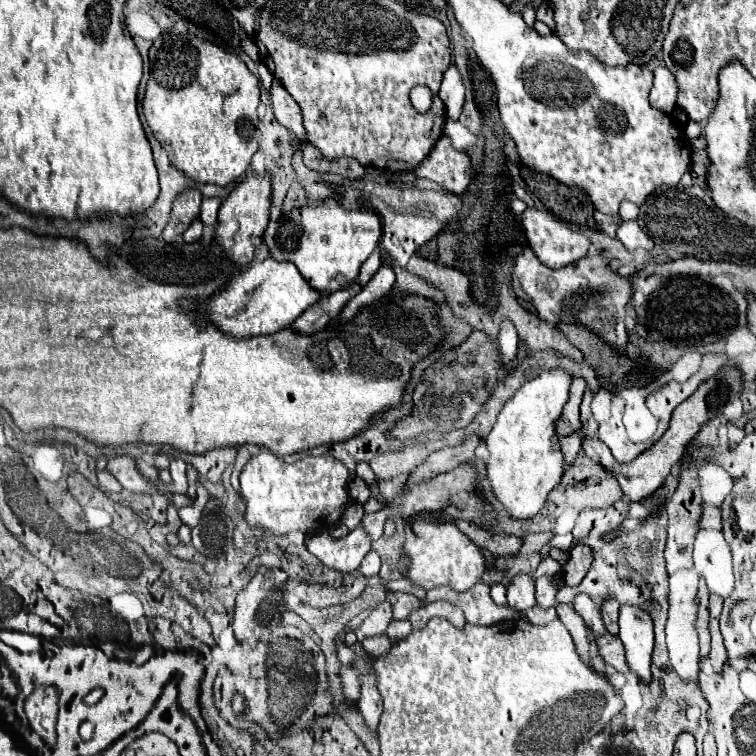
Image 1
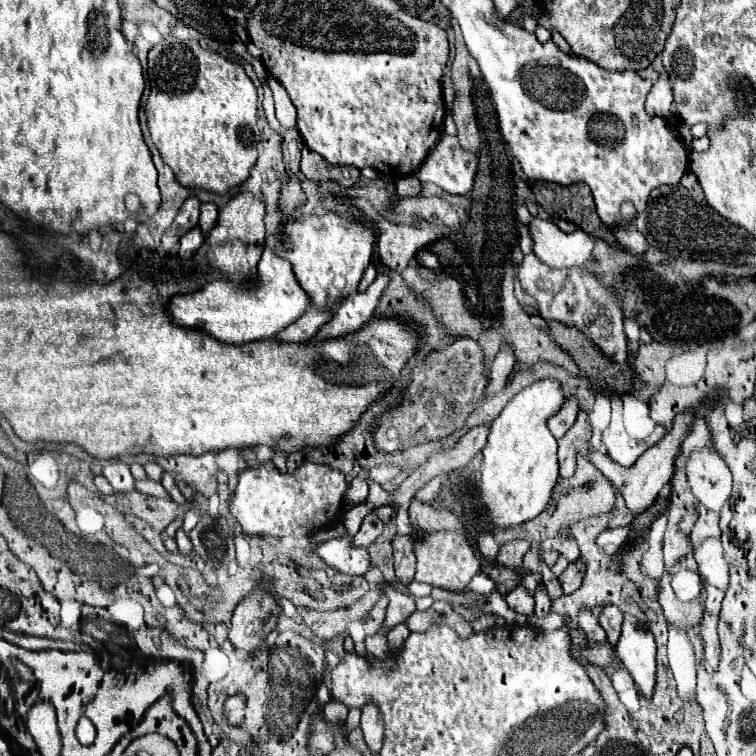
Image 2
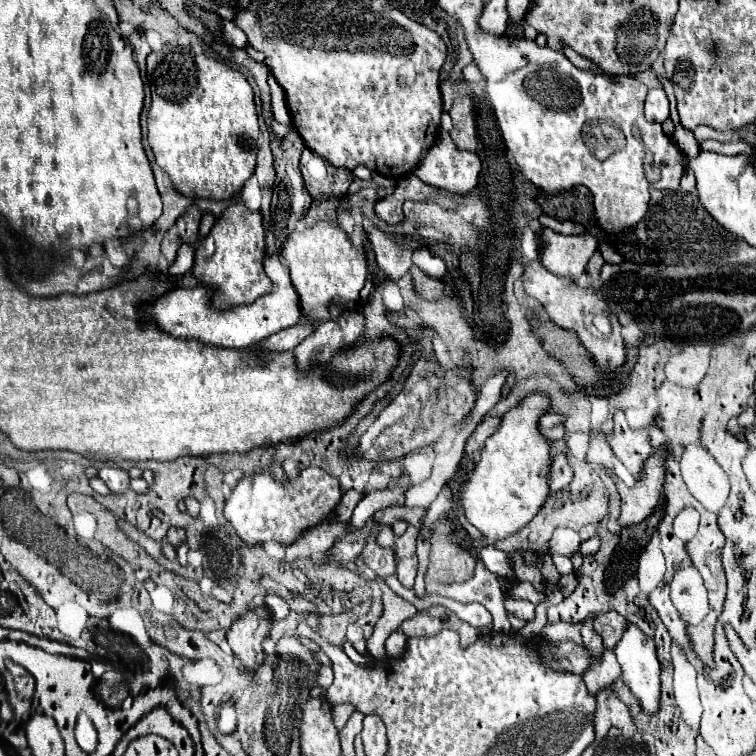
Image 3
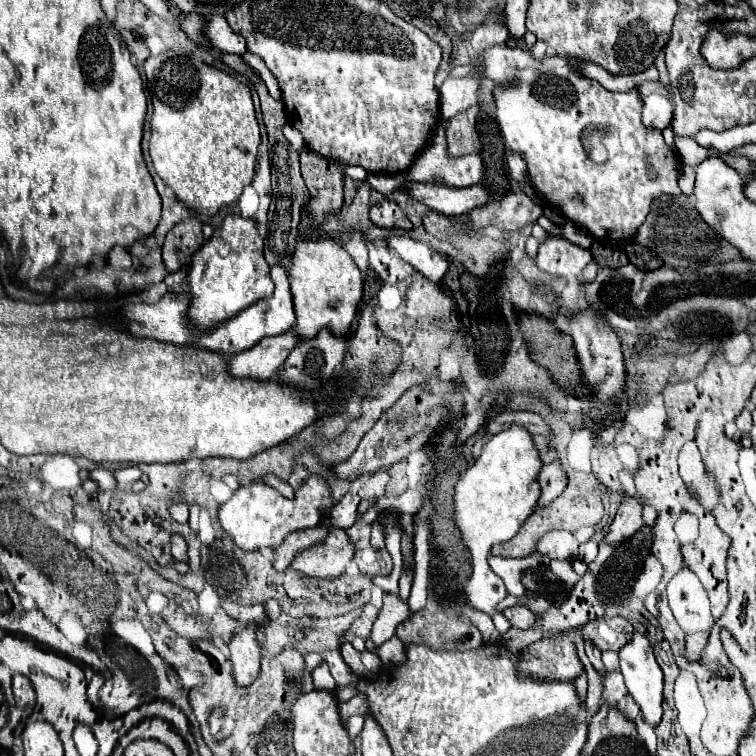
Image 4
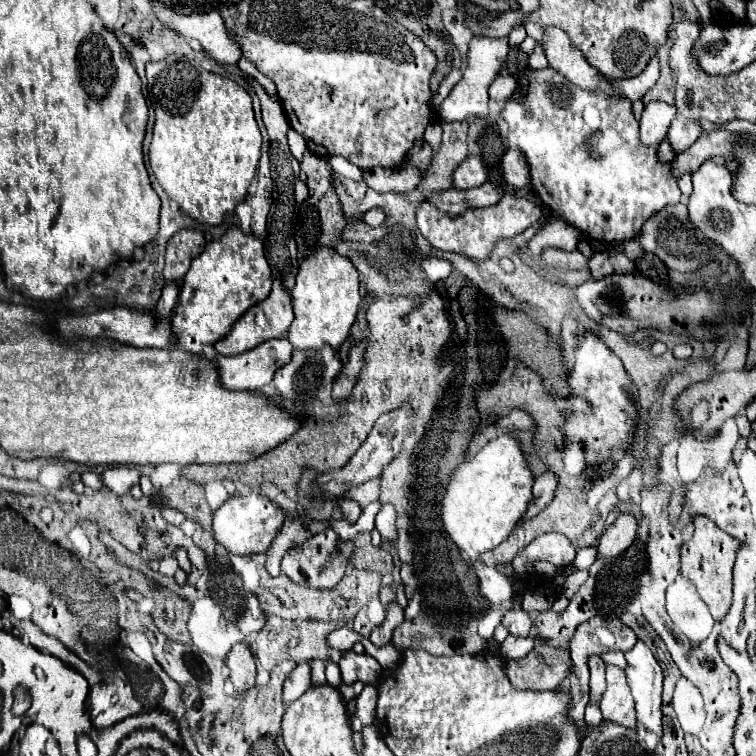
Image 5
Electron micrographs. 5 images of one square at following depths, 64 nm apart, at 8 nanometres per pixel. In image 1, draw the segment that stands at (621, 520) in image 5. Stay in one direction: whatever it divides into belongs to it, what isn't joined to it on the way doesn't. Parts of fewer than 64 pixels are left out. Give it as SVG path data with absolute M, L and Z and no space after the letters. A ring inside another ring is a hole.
M726 364L716 376L704 380L704 382L696 388L696 392L674 410L672 420L670 420L670 428L664 432L664 436L662 436L656 444L652 444L648 450L644 450L636 460L632 460L632 462L628 462L628 464L616 462L614 456L610 454L608 446L606 446L604 442L600 442L598 438L594 438L594 436L592 436L592 438L590 438L590 436L588 436L588 438L582 438L582 444L584 444L582 450L584 450L592 460L600 462L602 466L606 466L606 468L616 476L622 492L628 496L628 500L640 502L642 498L650 496L654 490L658 490L658 488L662 486L662 482L664 482L664 480L668 478L668 474L670 474L670 468L684 456L690 440L698 434L700 426L702 426L704 422L708 422L710 418L714 418L718 412L722 412L722 408L724 408L730 400L738 398L742 392L744 392L742 372L740 372L734 364Z

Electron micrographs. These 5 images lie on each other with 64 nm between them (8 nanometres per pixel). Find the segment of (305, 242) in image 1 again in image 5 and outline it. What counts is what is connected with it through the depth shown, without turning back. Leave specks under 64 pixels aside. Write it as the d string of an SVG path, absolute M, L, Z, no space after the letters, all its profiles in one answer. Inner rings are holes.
M318 246L298 262L296 284L290 294L296 318L288 330L288 340L294 348L320 348L320 344L330 344L338 350L350 334L362 300L358 270L350 258L330 246Z

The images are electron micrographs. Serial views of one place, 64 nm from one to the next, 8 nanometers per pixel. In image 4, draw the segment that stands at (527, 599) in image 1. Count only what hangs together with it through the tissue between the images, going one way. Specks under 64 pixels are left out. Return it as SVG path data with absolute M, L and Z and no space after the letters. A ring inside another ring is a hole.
M516 604L516 606L510 606L504 610L504 616L510 620L512 626L516 628L530 628L534 626L534 612L528 610L528 606L522 606L522 604Z

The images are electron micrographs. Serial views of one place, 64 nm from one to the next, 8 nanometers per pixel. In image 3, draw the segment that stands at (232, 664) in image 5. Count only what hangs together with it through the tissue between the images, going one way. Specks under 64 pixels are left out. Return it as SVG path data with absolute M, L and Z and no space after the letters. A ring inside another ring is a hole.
M258 604L234 620L232 628L228 630L228 644L232 652L242 660L246 670L256 670L262 660L262 640L270 634L272 628L272 614L266 604Z

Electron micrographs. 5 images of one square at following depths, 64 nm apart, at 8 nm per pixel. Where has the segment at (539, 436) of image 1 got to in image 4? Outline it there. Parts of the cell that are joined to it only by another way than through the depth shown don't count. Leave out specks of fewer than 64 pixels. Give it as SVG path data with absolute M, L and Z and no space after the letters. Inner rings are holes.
M512 424L510 428L494 434L482 448L478 460L468 466L468 470L460 476L454 494L456 508L456 524L462 532L462 540L472 554L472 576L468 584L462 586L462 596L473 608L478 608L492 616L494 626L500 634L506 634L510 624L502 612L498 612L498 602L502 602L508 592L500 576L496 576L486 562L490 548L494 544L506 542L526 518L534 512L540 498L538 474L542 470L542 458L538 448L534 446L532 434L522 424ZM534 486L534 488L532 488Z

